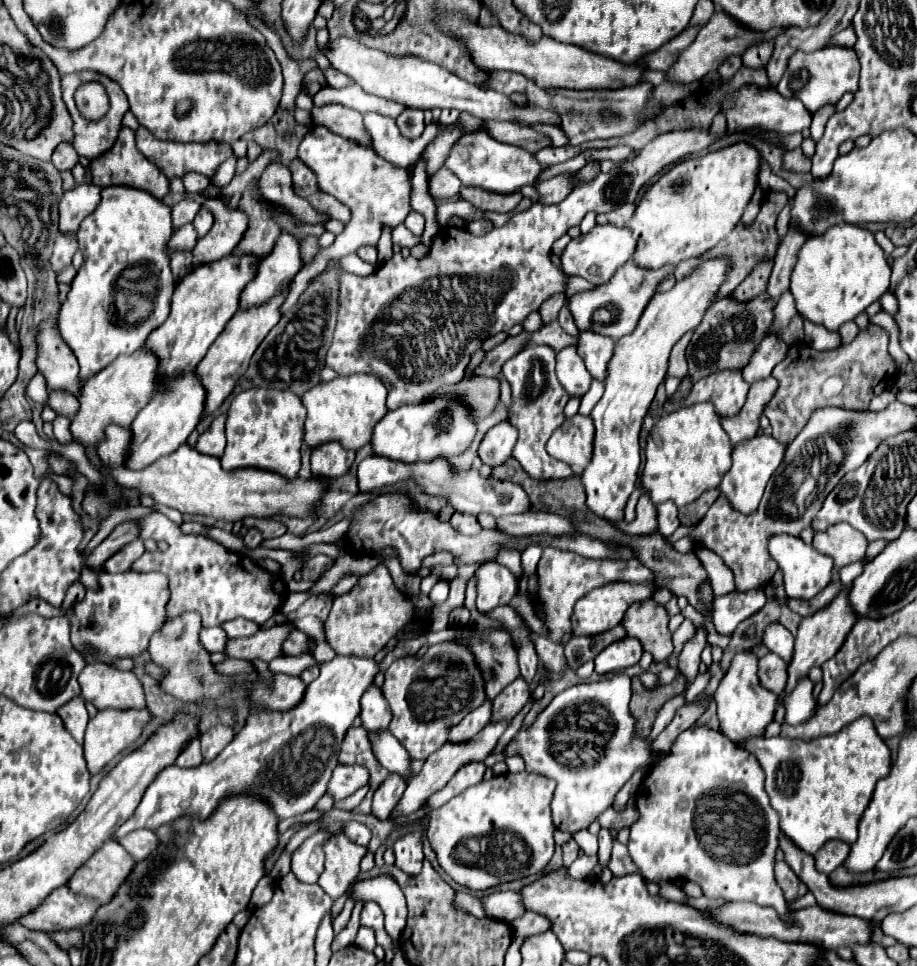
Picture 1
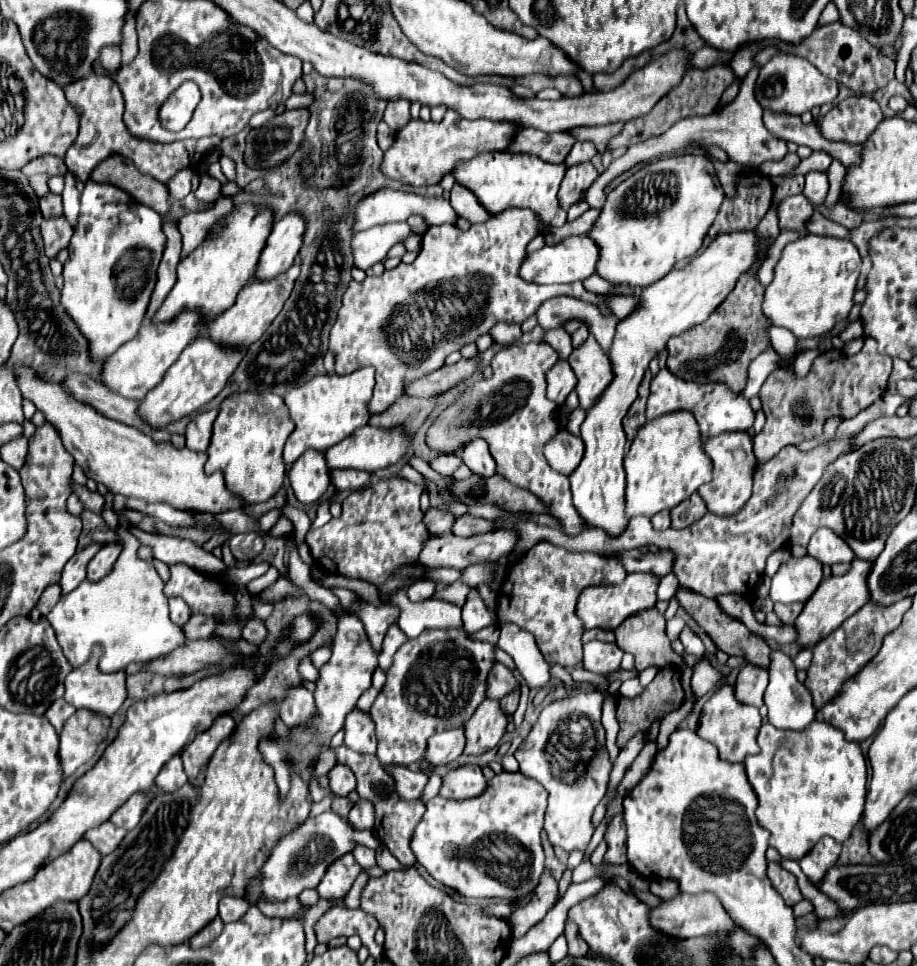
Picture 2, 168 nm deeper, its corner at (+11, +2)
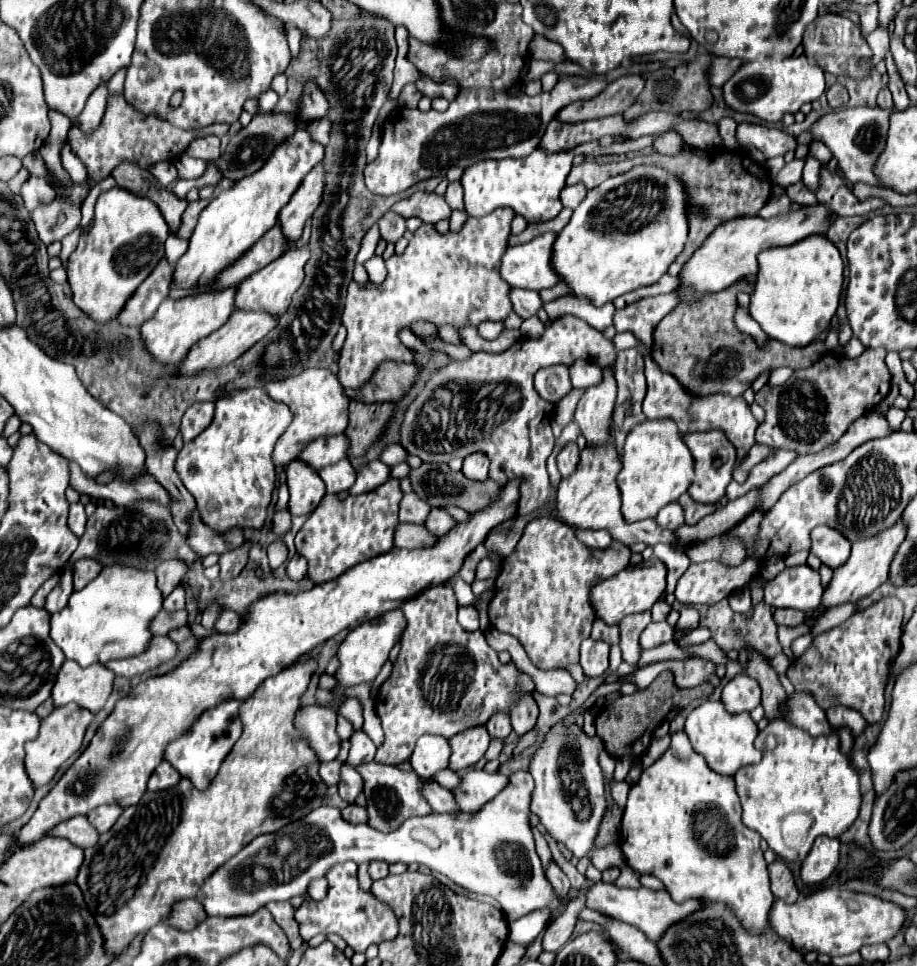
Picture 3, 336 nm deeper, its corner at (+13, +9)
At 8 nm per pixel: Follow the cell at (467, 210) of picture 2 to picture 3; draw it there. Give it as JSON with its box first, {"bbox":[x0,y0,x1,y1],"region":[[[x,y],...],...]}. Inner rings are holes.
{"bbox":[445,181,465,211],"region":[[[453,181],[453,183],[449,183],[449,187],[447,187],[447,193],[445,193],[445,201],[449,203],[449,207],[455,211],[463,211],[463,207],[465,207],[465,203],[463,203],[463,187],[461,187],[461,183],[459,181]]]}

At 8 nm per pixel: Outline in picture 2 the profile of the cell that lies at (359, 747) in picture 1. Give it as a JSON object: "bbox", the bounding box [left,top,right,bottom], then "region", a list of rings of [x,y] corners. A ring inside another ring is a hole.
{"bbox":[335,746,425,866],"region":[[[341,746],[335,752],[337,752],[337,760],[353,770],[353,774],[357,778],[357,792],[359,792],[359,796],[369,800],[375,806],[375,832],[381,838],[383,846],[387,846],[389,852],[401,864],[413,866],[413,854],[409,854],[409,834],[413,834],[413,826],[417,826],[417,822],[421,820],[421,816],[425,812],[425,804],[421,800],[417,800],[417,802],[403,800],[397,794],[397,790],[395,790],[393,776],[381,768],[381,764],[377,762],[375,756],[357,754],[357,752],[349,750],[347,746]]]}

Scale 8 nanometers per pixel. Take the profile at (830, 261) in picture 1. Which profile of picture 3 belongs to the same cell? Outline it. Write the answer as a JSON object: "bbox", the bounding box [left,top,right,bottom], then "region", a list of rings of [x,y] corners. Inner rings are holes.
{"bbox":[749,235,843,347],"region":[[[809,235],[793,245],[785,247],[771,247],[759,253],[759,273],[755,279],[755,293],[751,295],[749,315],[763,327],[763,331],[789,347],[805,347],[815,341],[831,323],[839,307],[839,297],[843,289],[843,257],[833,241],[825,235]]]}

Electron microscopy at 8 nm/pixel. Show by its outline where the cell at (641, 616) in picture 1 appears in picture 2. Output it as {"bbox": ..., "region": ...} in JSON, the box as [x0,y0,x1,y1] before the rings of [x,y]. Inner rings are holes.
{"bbox":[617,610,683,672],"region":[[[653,610],[633,614],[617,630],[617,646],[635,656],[635,670],[643,672],[649,666],[683,666],[683,658],[671,650],[665,634],[665,618]]]}

